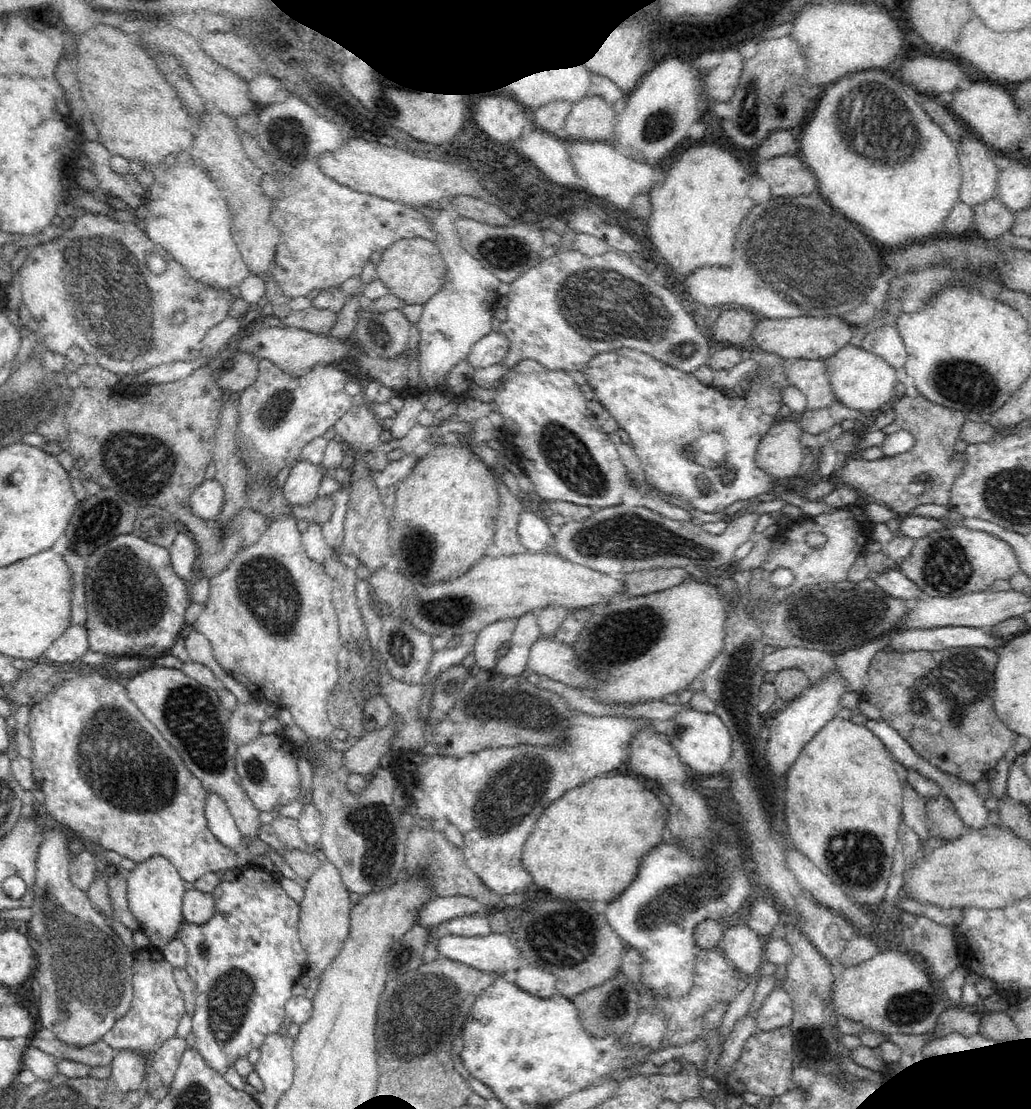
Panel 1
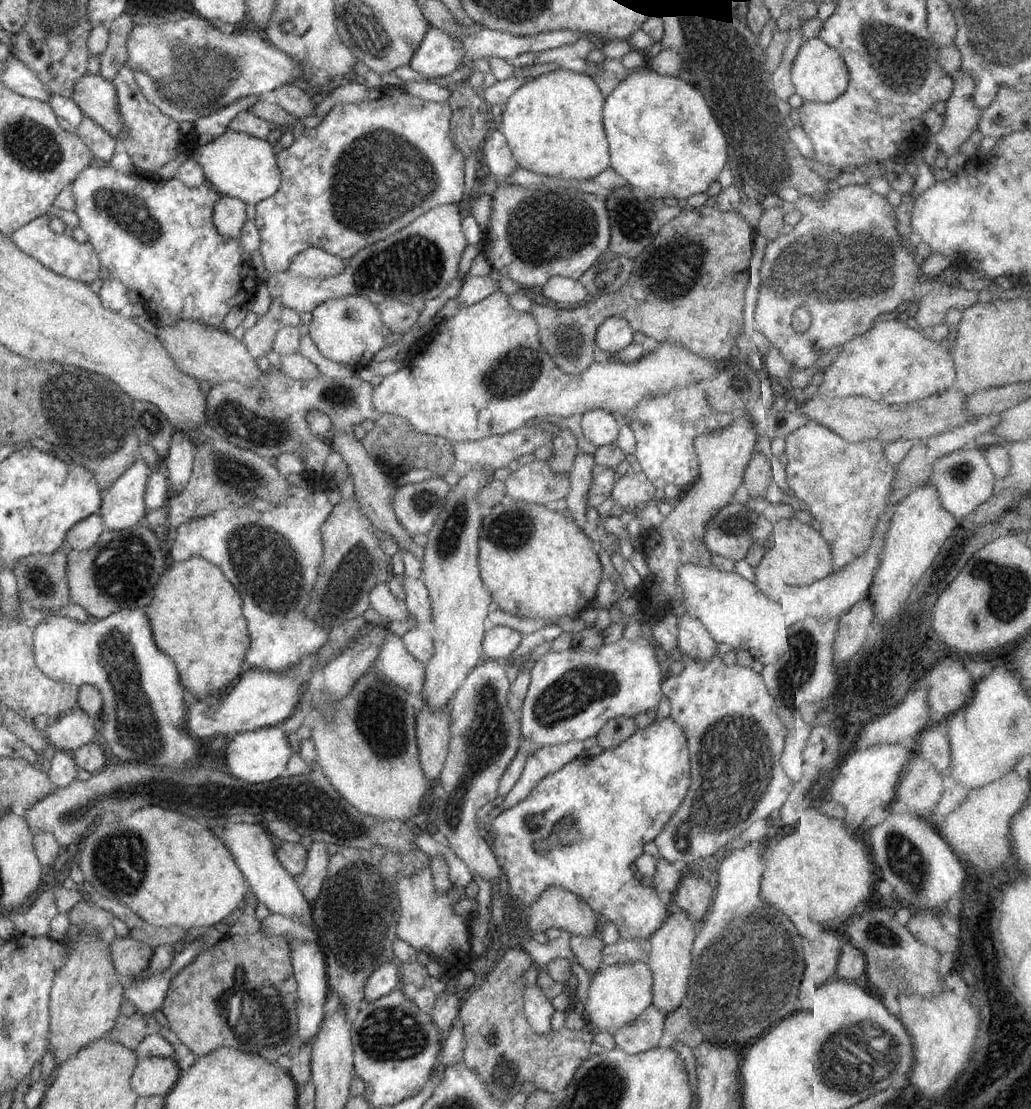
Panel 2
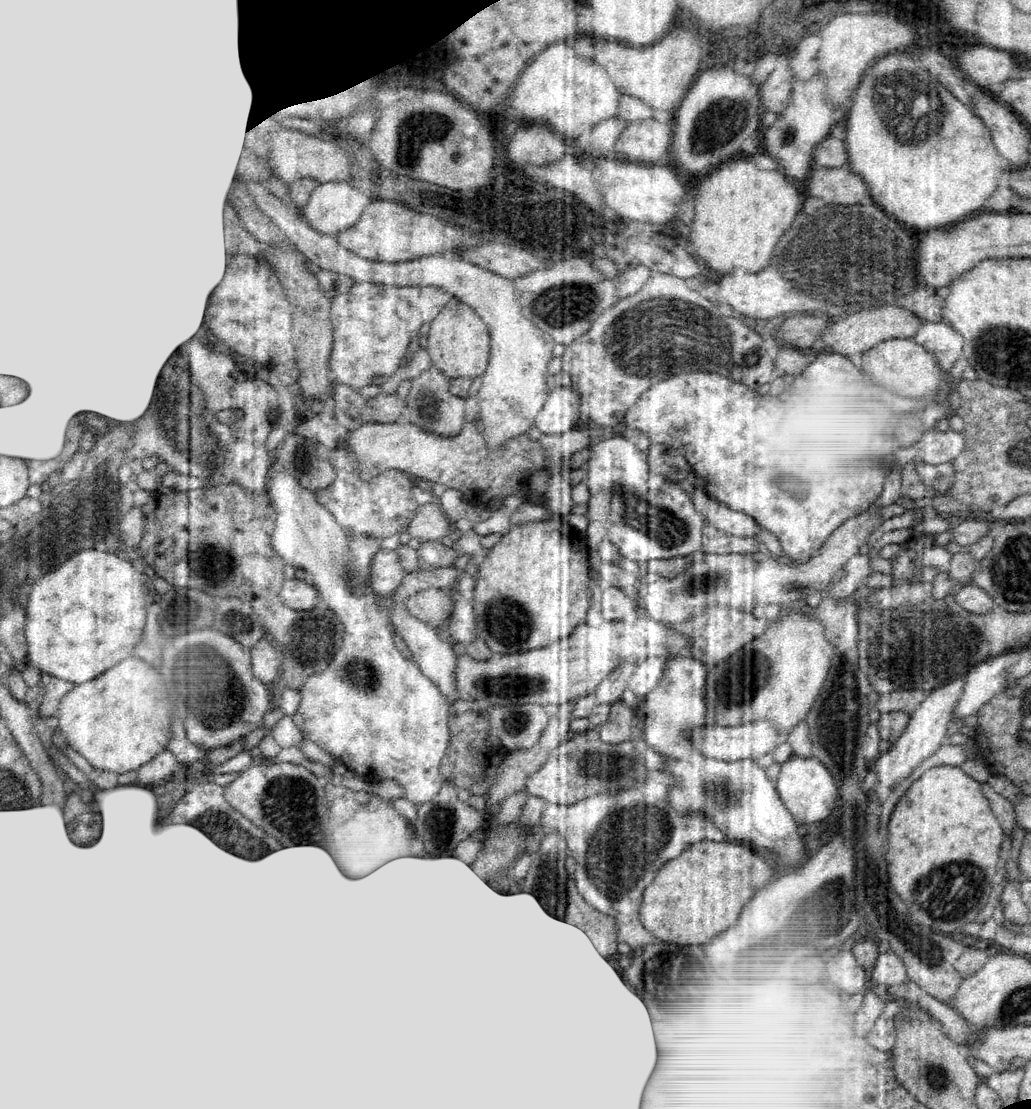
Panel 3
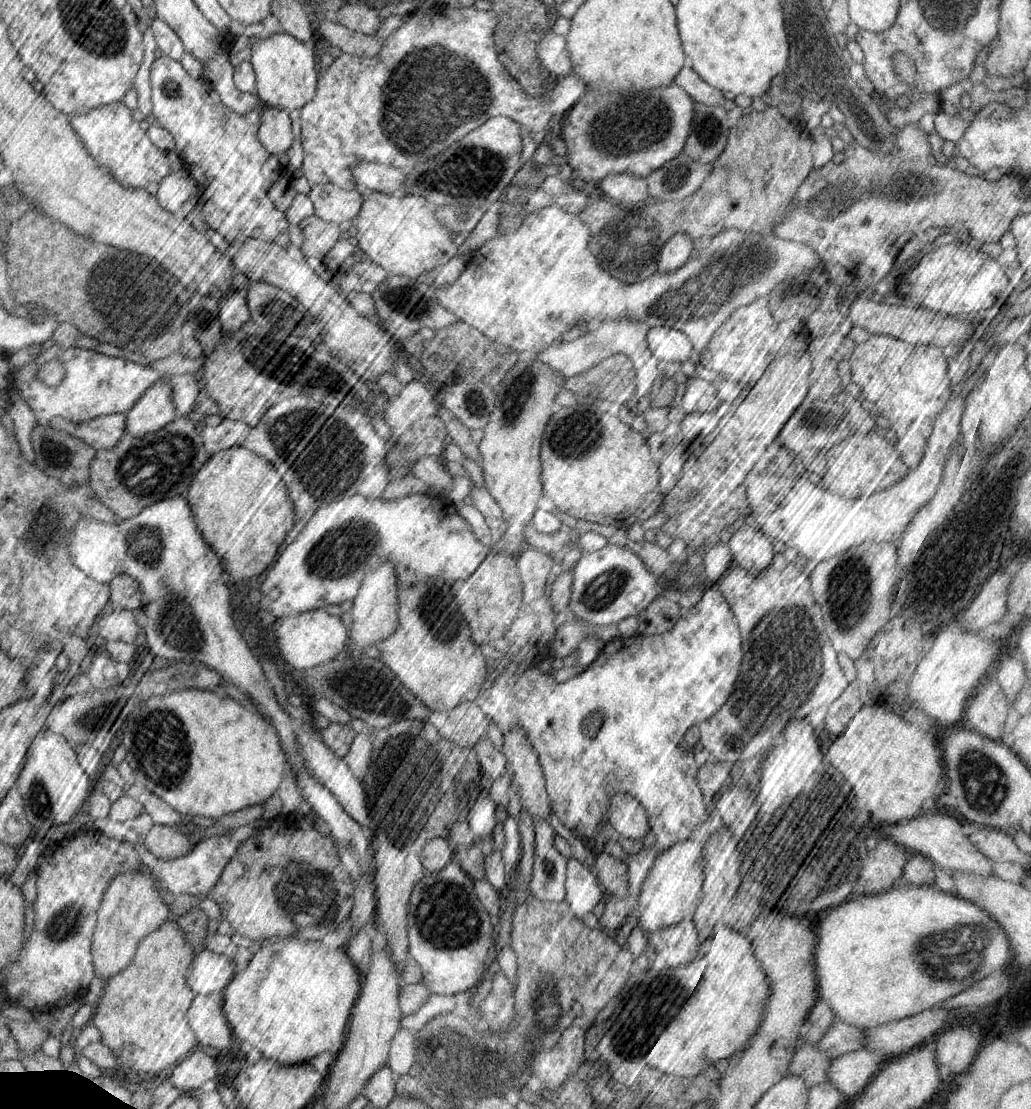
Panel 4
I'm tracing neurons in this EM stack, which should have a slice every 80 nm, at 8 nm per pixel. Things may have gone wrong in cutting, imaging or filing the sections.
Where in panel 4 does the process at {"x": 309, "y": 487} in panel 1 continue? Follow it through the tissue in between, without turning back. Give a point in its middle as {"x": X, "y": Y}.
{"x": 670, "y": 346}

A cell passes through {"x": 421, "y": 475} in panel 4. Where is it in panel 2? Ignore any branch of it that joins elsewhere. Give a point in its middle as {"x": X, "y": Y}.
{"x": 381, "y": 599}

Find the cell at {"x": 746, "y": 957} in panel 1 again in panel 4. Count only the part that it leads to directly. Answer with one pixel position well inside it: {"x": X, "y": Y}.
{"x": 119, "y": 626}

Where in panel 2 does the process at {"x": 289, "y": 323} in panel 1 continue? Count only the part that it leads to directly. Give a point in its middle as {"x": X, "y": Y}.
{"x": 757, "y": 478}

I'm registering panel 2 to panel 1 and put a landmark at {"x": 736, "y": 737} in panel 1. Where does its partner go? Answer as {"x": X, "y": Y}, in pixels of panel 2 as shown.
{"x": 248, "y": 788}

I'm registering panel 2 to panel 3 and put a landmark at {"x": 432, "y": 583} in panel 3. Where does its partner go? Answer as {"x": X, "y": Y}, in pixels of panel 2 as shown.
{"x": 581, "y": 472}

